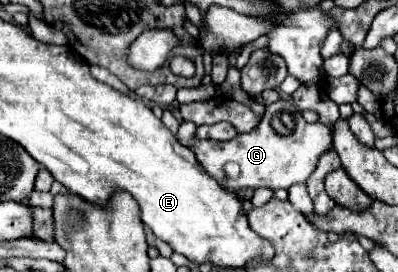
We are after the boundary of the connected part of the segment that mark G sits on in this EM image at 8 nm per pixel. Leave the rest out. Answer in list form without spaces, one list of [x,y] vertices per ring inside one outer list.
[[[279,100],[265,108],[263,120],[247,134],[239,134],[229,142],[201,140],[195,136],[196,125],[183,122],[177,130],[177,142],[189,148],[199,164],[229,192],[245,188],[291,188],[305,182],[317,168],[319,156],[333,150],[333,126],[323,122],[305,122],[299,108],[293,102]]]

